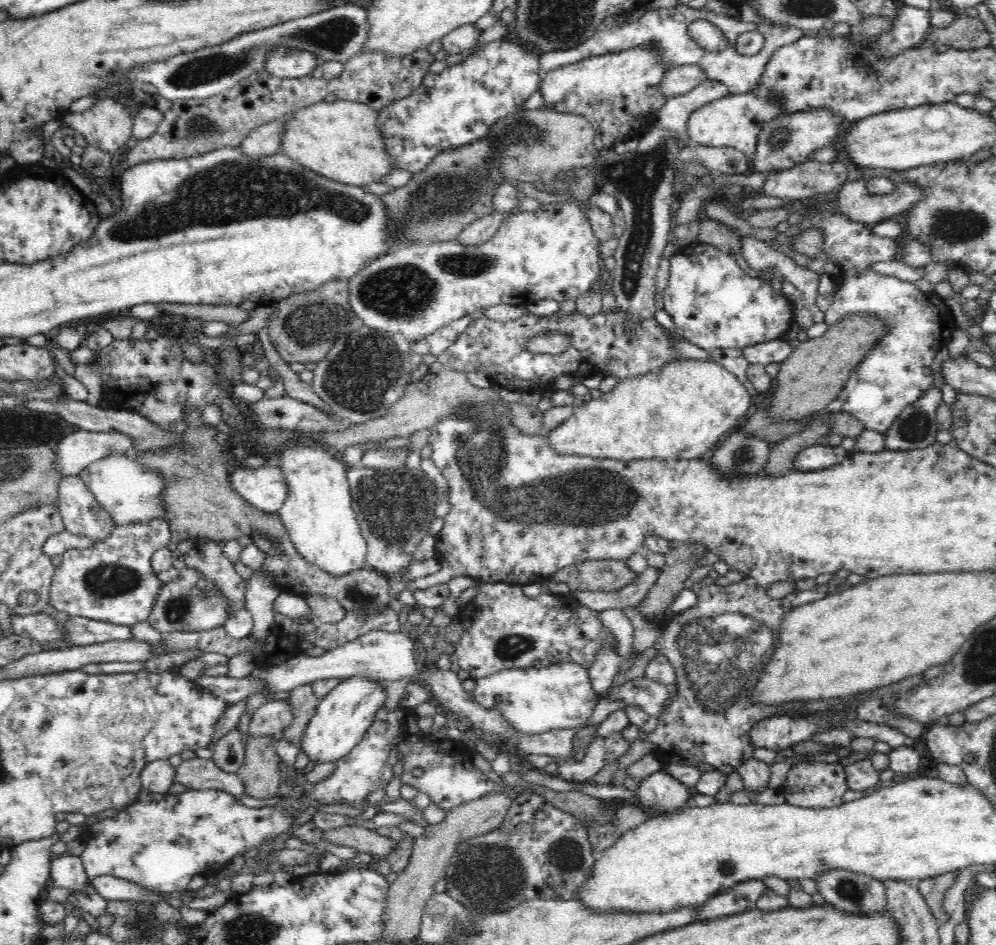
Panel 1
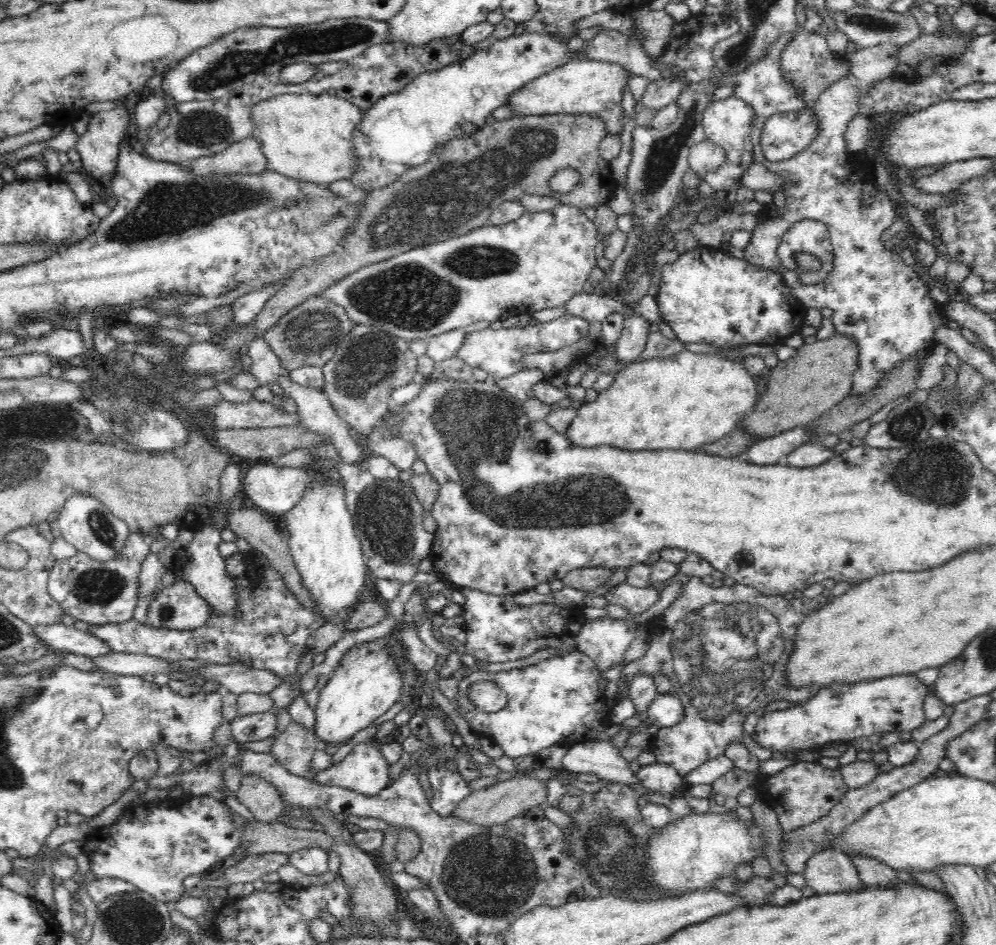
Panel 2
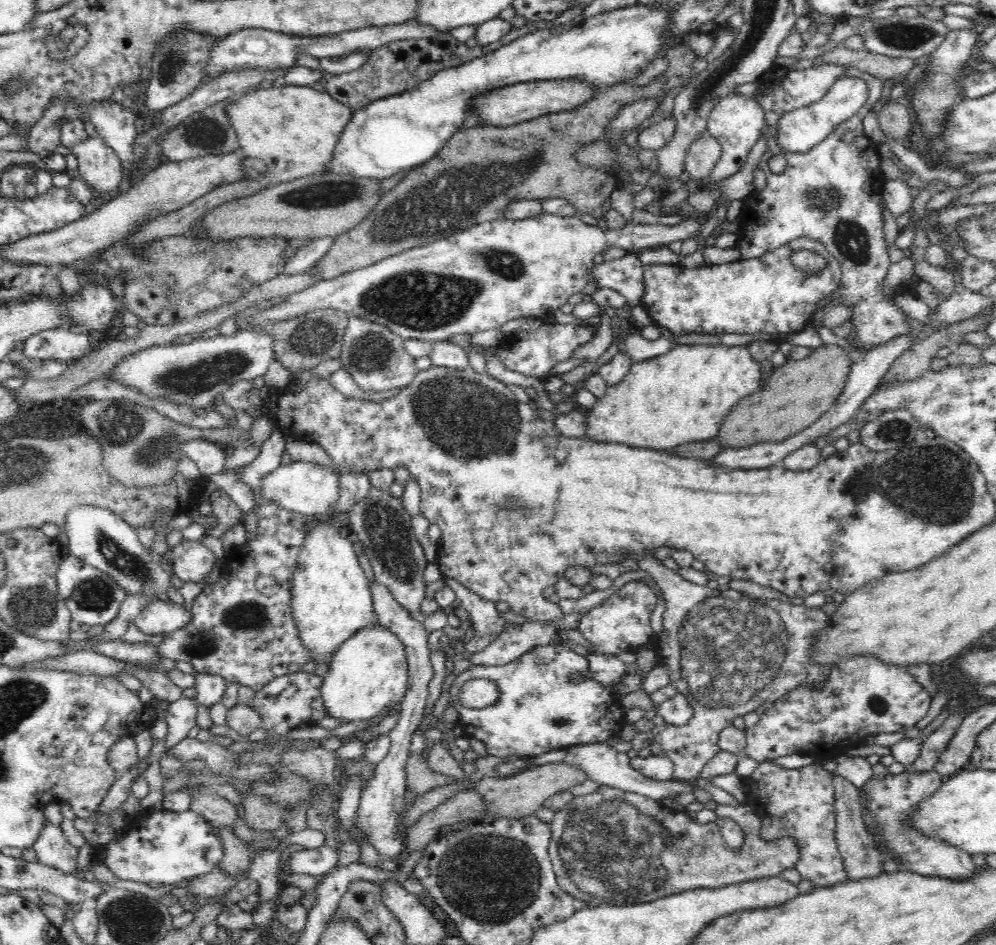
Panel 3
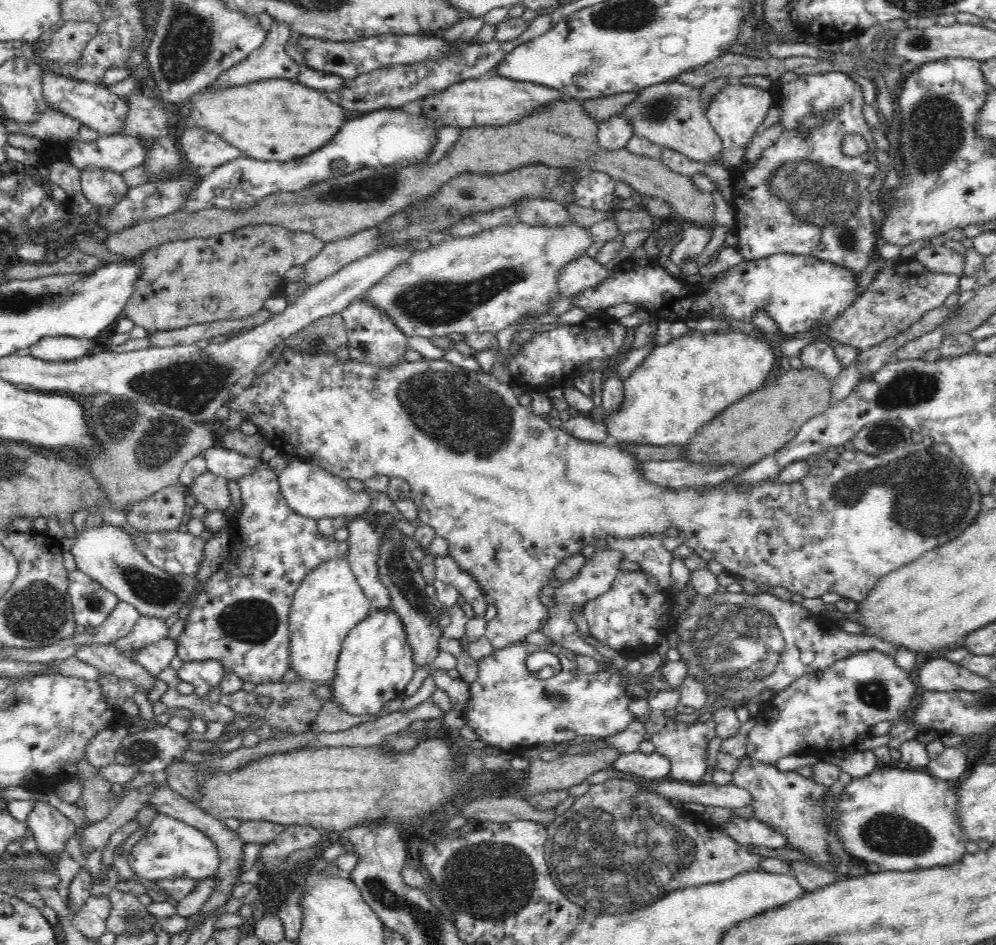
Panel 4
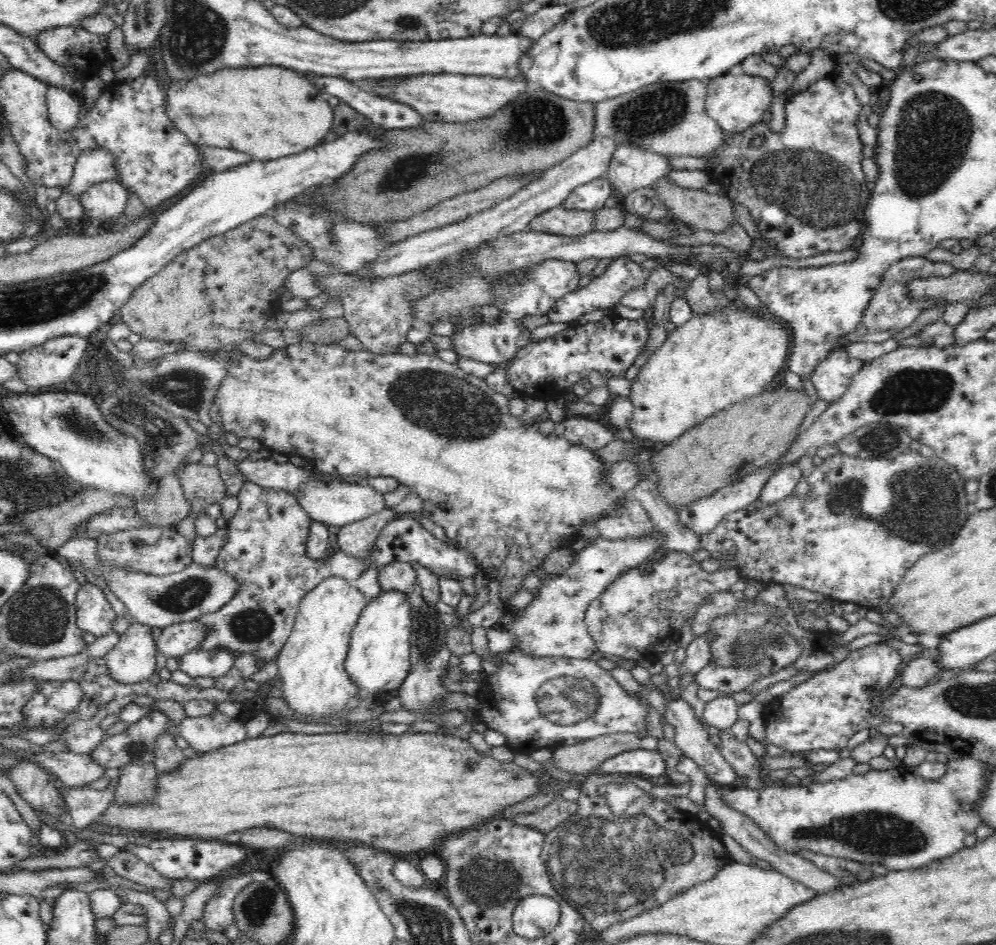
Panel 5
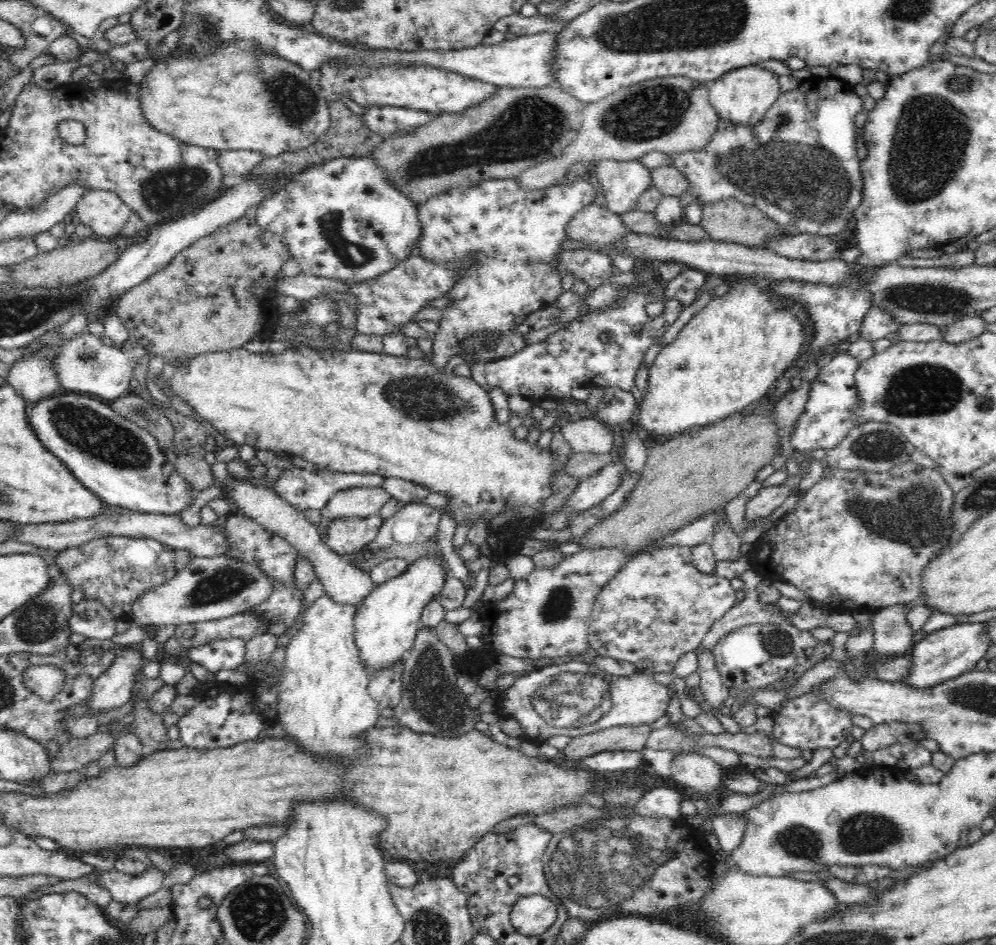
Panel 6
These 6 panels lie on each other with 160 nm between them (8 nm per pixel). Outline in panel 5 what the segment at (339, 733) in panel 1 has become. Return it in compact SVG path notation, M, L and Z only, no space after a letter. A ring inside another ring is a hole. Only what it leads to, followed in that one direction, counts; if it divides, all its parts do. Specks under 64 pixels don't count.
M385 590L367 602L360 618L351 632L345 672L360 693L372 694L379 698L382 694L398 693L400 686L410 673L412 615L410 601L406 593Z

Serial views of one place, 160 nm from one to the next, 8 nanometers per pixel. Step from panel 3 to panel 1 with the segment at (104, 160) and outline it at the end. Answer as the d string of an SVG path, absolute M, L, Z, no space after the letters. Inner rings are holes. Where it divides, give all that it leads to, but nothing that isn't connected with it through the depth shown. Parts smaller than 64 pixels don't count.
M106 97L97 101L78 115L63 118L60 124L73 128L77 137L84 136L88 145L116 154L132 138L134 119L116 99Z

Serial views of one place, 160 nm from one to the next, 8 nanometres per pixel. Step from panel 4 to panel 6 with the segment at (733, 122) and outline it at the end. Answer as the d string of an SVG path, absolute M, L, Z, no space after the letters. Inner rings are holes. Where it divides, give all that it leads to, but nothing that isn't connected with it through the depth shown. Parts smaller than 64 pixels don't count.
M760 65L740 67L713 81L707 81L709 99L719 117L744 126L754 126L780 96L778 75Z

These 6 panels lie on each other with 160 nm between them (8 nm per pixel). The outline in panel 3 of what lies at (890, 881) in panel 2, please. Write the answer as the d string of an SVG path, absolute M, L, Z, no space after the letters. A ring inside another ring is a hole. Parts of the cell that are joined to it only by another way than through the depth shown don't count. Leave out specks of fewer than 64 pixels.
M836 772L832 773L835 791L835 839L845 864L845 871L850 879L861 879L881 875L885 872L882 868L882 862L885 858L882 852L873 845L869 831L866 829L866 825L864 825L859 800L860 789L854 786L848 779L836 774Z

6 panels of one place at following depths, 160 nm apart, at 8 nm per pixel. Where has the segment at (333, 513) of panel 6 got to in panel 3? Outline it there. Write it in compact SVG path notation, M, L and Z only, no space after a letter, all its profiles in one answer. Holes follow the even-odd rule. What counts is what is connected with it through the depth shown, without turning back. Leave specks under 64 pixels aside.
M292 461L262 478L262 497L297 516L327 516L340 496L339 474L330 466Z

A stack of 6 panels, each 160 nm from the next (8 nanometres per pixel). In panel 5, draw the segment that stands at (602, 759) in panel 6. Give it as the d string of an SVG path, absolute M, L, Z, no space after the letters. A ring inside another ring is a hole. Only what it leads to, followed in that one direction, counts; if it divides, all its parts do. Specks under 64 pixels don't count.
M638 748L607 758L600 765L604 774L641 774L649 777L662 776L667 764L657 750Z

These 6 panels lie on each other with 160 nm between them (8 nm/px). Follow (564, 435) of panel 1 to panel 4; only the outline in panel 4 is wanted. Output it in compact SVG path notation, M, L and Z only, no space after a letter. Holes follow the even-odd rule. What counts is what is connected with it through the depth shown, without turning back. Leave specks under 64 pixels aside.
M734 329L728 334L712 332L702 334L698 330L692 330L685 336L654 347L644 362L624 380L622 406L603 420L608 435L614 437L615 442L618 443L663 447L685 445L694 437L696 430L702 424L710 422L714 416L731 404L742 400L747 394L760 389L768 378L770 370L774 368L774 362L776 362L774 346L764 336L758 334L746 336Z

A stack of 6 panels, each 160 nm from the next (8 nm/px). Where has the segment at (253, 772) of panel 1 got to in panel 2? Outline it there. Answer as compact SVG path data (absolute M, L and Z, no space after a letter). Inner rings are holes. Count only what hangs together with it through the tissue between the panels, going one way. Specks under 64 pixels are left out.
M255 774L241 778L237 799L252 812L255 820L265 823L276 821L285 807L279 790Z

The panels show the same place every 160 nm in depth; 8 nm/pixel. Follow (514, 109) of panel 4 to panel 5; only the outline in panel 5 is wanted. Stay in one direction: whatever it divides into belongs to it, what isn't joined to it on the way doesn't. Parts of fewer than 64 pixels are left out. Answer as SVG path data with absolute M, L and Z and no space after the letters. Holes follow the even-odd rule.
M419 74L405 79L362 79L366 88L376 95L413 106L424 121L463 123L489 117L496 110L526 92L527 81L522 78L494 78L470 74Z

